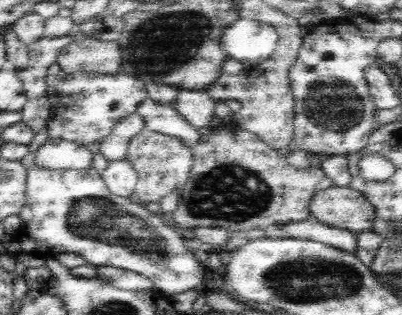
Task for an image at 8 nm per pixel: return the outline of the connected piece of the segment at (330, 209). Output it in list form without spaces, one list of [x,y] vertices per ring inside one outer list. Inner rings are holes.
[[[331,187],[315,196],[311,215],[329,227],[372,231],[376,218],[376,207],[365,195],[346,187]]]

